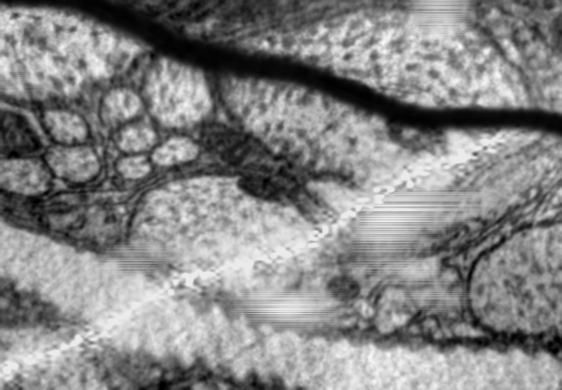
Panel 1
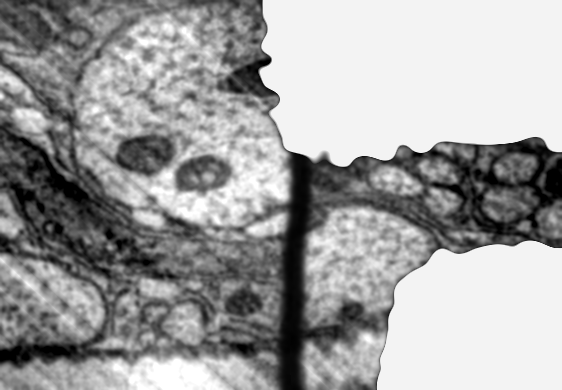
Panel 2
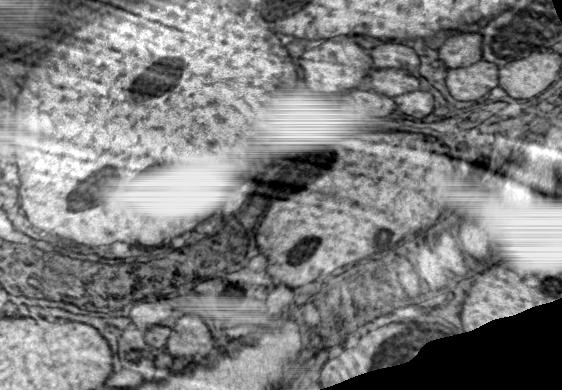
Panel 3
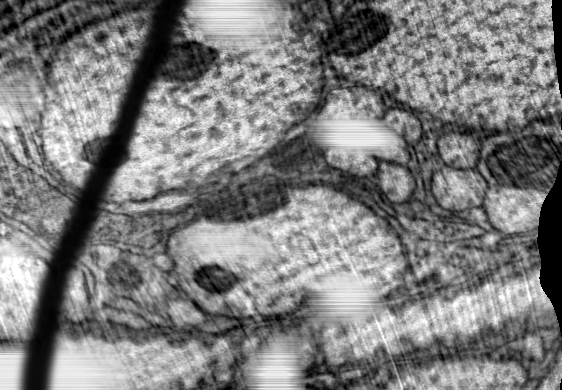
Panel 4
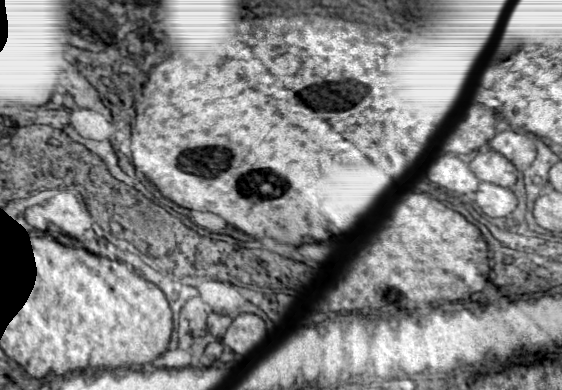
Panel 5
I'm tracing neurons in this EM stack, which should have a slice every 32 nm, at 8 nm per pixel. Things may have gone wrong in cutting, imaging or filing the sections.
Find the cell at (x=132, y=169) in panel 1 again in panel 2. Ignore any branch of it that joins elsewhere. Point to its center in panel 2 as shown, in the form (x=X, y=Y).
(x=442, y=202)

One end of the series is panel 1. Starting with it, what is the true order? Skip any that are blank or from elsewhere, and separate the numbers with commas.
1, 2, 5, 4, 3

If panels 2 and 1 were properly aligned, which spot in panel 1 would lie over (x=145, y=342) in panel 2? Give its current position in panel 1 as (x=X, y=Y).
(x=431, y=328)

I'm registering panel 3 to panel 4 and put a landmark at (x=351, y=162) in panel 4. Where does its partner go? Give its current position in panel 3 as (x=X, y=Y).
(x=371, y=111)

